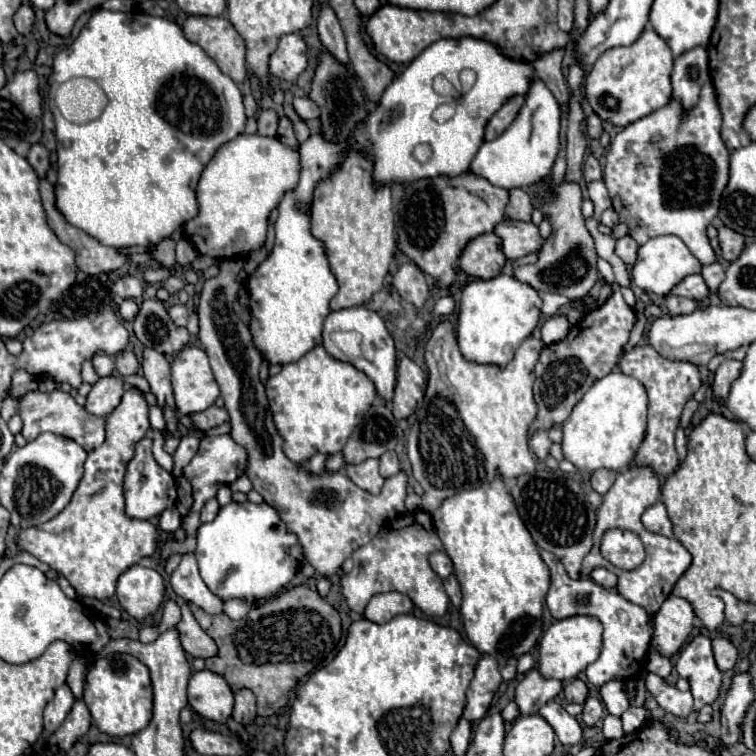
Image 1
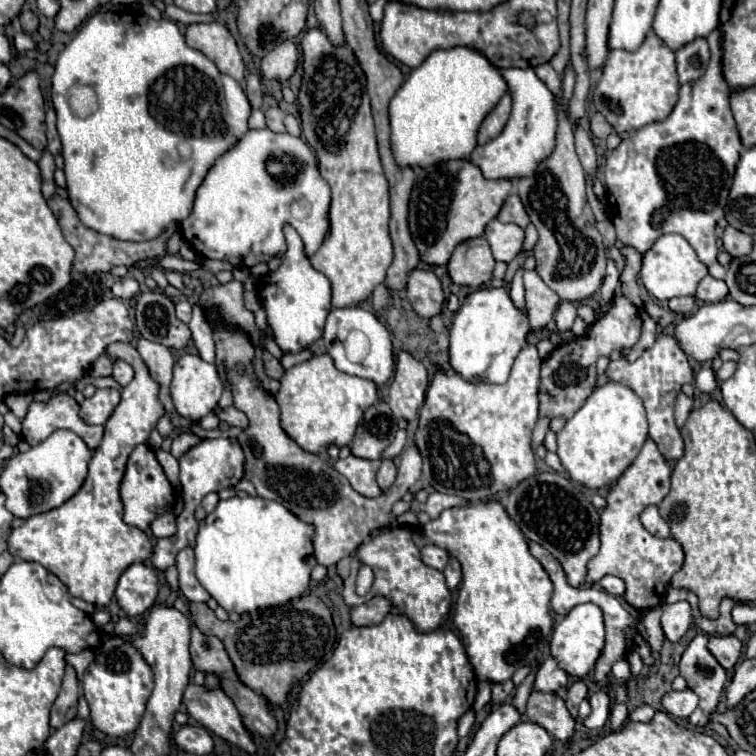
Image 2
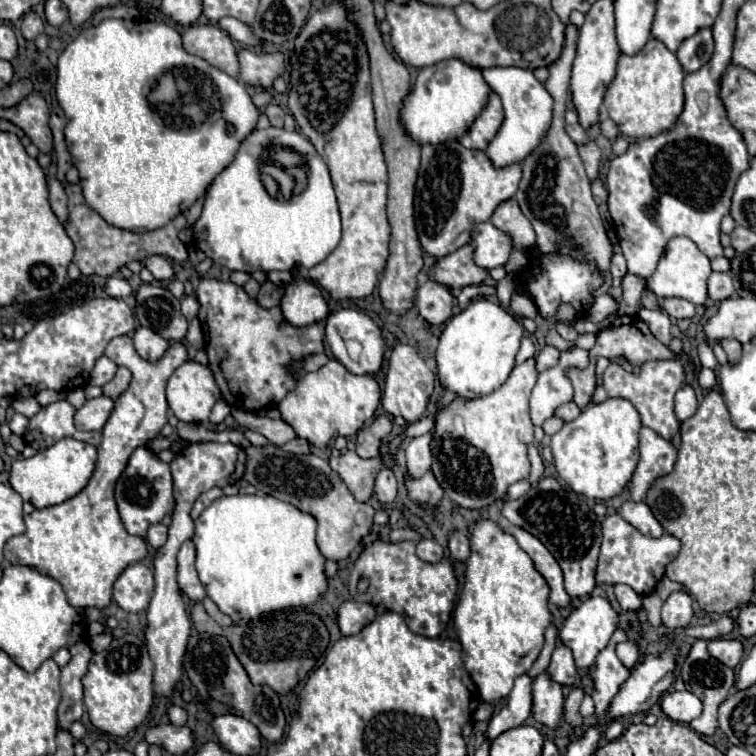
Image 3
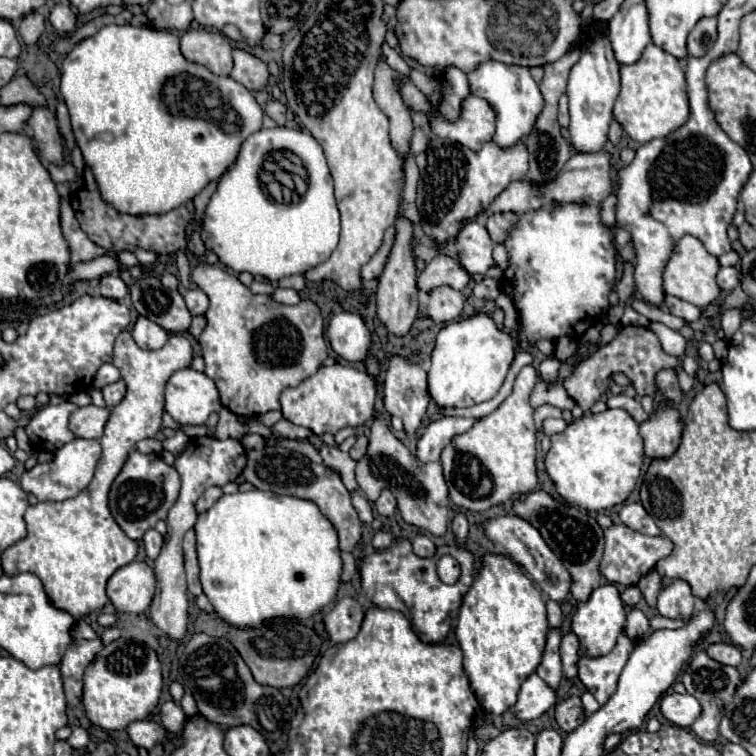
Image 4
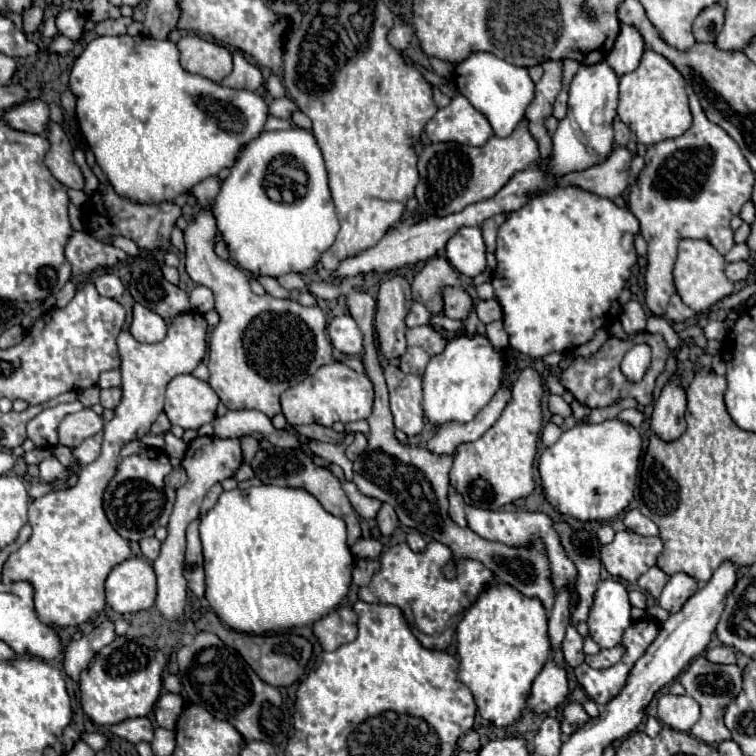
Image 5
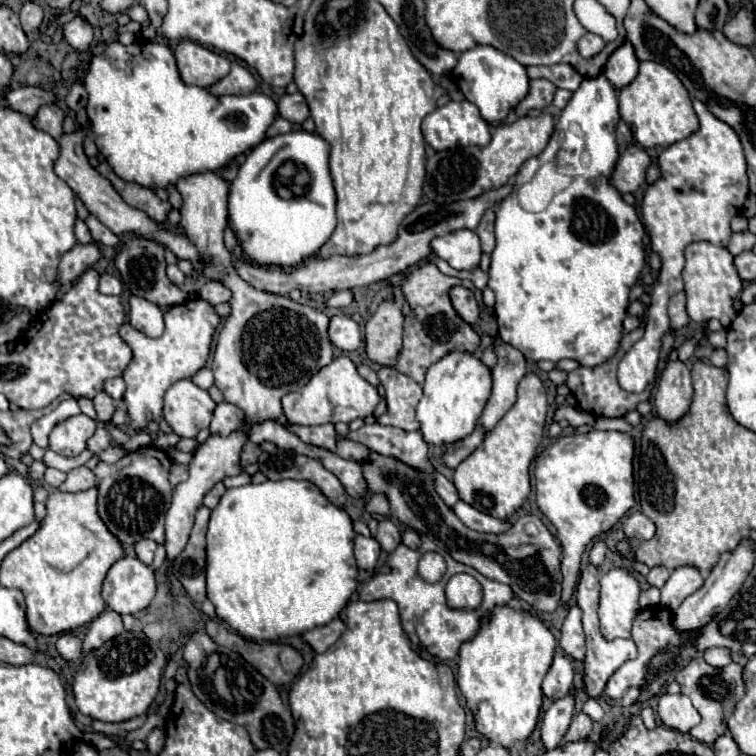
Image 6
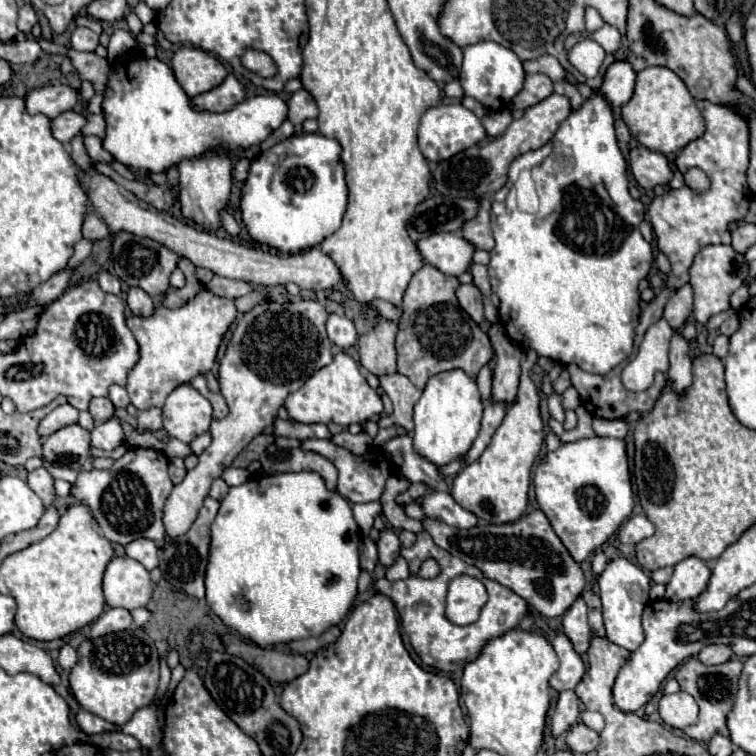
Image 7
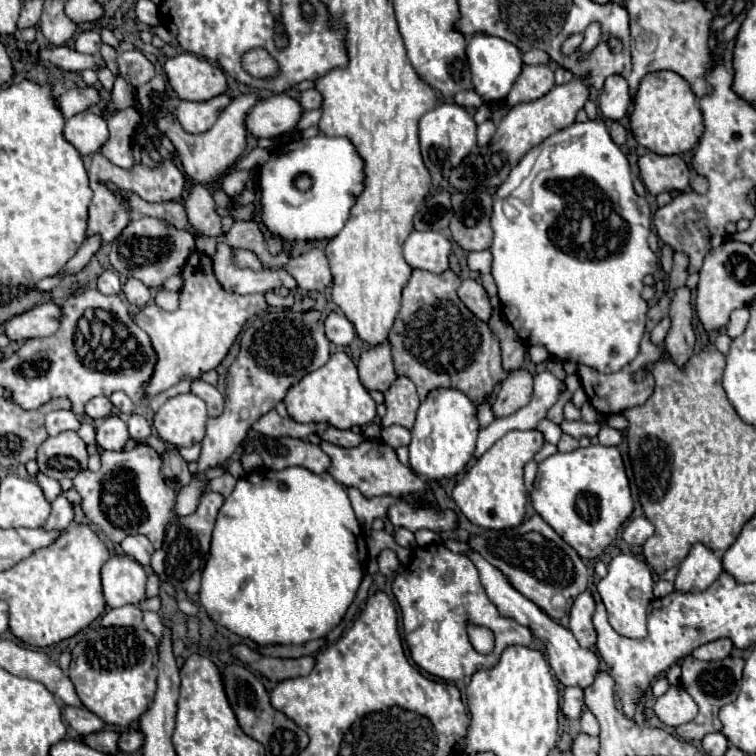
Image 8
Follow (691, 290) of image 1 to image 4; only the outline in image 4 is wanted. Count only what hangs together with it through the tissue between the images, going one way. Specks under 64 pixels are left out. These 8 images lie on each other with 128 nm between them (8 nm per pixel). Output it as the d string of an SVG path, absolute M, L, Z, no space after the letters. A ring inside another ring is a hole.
M720 268L718 276L716 276L716 284L722 292L730 292L738 286L738 272L736 268Z

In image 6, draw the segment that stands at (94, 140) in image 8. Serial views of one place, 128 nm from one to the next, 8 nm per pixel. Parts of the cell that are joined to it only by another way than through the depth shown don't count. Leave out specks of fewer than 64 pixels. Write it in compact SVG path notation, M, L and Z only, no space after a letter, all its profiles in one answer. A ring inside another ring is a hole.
M56 104L40 106L40 110L32 116L34 128L38 128L42 132L48 132L52 138L60 138L62 120L64 120L64 112Z

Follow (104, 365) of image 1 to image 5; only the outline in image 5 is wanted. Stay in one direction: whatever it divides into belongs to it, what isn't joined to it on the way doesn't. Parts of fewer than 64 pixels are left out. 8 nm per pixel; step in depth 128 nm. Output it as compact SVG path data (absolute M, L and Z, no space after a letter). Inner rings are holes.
M106 370L100 374L98 380L100 388L112 388L112 386L120 386L120 370Z

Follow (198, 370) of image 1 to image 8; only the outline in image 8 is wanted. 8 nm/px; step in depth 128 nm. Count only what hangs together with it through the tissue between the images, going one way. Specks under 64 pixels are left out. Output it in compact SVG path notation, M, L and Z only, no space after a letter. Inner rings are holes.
M178 394L168 398L154 416L154 426L162 440L176 448L202 442L206 434L206 402L196 394Z

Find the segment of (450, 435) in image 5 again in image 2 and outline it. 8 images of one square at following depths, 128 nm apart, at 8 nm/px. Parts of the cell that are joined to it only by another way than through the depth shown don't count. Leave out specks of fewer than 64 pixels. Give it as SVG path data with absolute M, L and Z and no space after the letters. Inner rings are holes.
M210 322L214 344L216 344L216 368L218 376L234 396L234 406L240 408L248 416L248 428L238 434L238 442L244 450L246 464L244 464L244 478L248 478L254 486L260 498L276 500L282 506L286 506L292 514L296 514L306 524L314 526L314 556L316 562L322 566L332 566L338 560L350 556L364 540L370 538L370 534L378 528L394 524L396 516L392 514L394 502L402 500L402 496L408 492L408 488L420 478L422 458L416 446L410 446L400 462L396 482L384 490L376 498L360 496L340 472L332 464L328 464L324 458L304 452L280 426L280 408L272 394L268 394L254 368L252 360L256 356L252 340L244 336L244 332L224 332L224 328L216 328L216 324Z

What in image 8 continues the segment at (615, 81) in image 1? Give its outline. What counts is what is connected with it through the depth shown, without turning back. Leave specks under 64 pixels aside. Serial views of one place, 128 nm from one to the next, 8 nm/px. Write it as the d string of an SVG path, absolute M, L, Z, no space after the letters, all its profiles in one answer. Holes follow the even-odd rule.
M668 70L650 72L648 76L644 76L644 80L640 80L630 110L630 128L636 142L654 154L688 152L698 144L704 132L702 112L696 106L694 92L682 76Z

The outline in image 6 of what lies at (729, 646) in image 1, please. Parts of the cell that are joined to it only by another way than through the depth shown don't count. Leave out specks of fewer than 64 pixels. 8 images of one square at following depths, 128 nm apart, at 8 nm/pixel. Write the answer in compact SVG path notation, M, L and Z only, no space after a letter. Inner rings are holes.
M708 648L704 652L704 660L714 668L722 668L732 662L732 656L730 656L728 648Z

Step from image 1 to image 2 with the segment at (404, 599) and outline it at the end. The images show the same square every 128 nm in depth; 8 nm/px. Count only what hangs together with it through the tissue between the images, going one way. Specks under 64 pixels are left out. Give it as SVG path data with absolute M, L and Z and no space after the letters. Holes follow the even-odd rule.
M374 596L372 600L364 602L362 606L356 606L352 610L352 624L354 626L372 626L380 624L384 616L388 616L392 610L392 602L384 596Z

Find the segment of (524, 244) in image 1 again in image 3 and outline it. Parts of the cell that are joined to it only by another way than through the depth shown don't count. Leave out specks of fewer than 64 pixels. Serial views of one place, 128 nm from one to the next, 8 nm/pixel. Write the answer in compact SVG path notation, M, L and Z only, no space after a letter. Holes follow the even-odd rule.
M482 222L474 226L474 260L478 266L490 270L496 266L504 266L512 252L512 238L506 232L500 232L492 222Z

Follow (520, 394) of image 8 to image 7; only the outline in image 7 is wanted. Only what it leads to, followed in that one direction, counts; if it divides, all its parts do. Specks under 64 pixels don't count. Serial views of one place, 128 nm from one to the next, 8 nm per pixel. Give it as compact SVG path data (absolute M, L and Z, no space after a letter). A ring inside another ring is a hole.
M490 402L486 404L478 438L474 440L472 448L466 452L464 458L474 458L474 460L480 458L480 454L482 454L484 448L488 446L492 434L494 434L496 428L500 426L500 422L502 422L502 418L504 418L504 414L506 414L506 408L508 408L508 404L490 404Z

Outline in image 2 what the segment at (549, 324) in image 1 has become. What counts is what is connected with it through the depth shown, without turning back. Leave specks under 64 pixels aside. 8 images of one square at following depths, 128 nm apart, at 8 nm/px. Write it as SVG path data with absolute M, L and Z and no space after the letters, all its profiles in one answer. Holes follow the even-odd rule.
M560 302L556 314L554 314L554 322L556 322L556 332L568 332L572 328L576 320L576 306L572 302Z

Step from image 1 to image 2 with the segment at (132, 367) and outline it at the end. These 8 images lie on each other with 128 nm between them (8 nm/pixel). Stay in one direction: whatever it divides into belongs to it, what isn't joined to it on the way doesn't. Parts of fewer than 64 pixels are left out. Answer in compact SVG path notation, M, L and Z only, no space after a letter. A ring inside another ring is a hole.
M116 360L116 362L114 362L114 374L112 374L112 378L114 378L120 386L126 386L126 384L130 384L132 378L134 378L134 368L132 368L128 362L124 362L124 360Z

